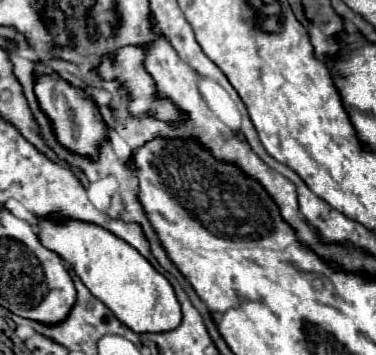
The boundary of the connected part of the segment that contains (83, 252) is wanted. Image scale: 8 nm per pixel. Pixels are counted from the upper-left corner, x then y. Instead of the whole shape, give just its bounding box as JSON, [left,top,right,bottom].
[38,221,182,333]

